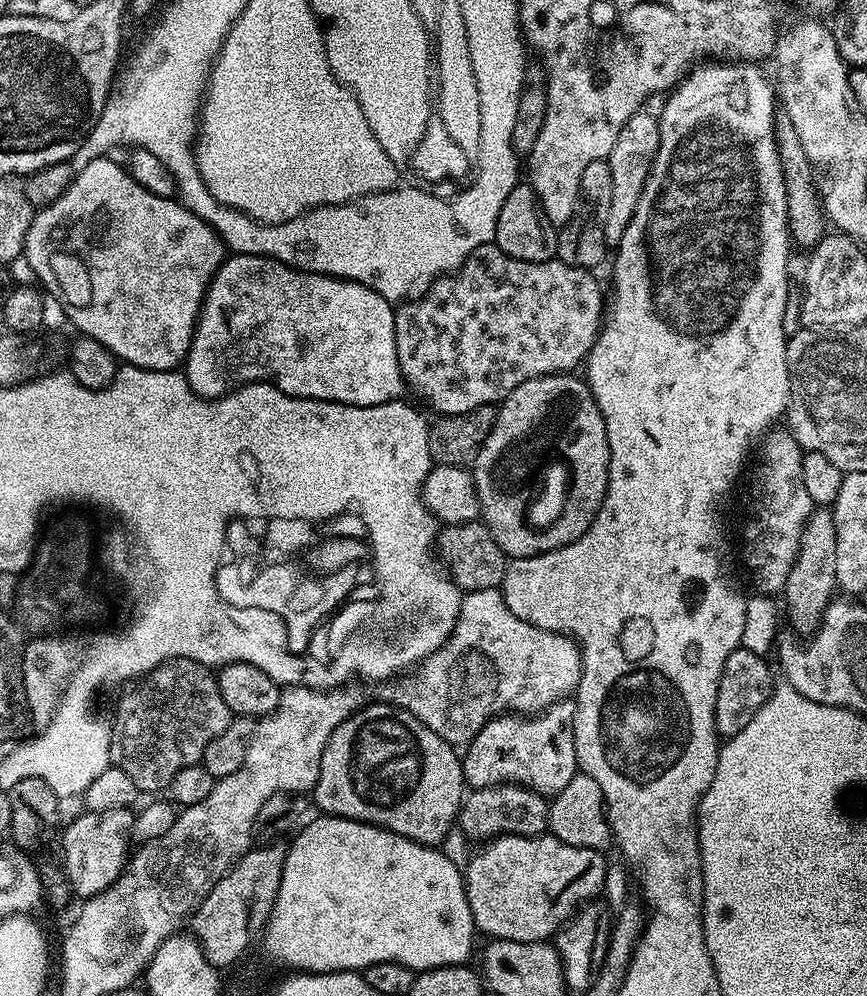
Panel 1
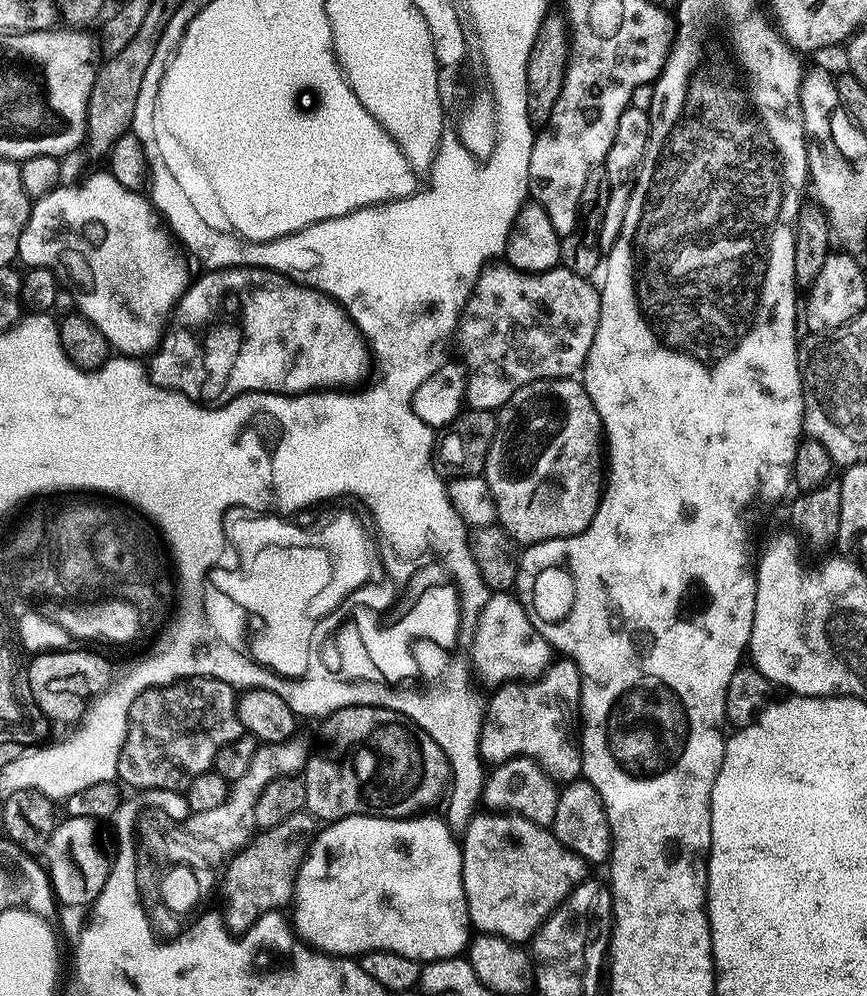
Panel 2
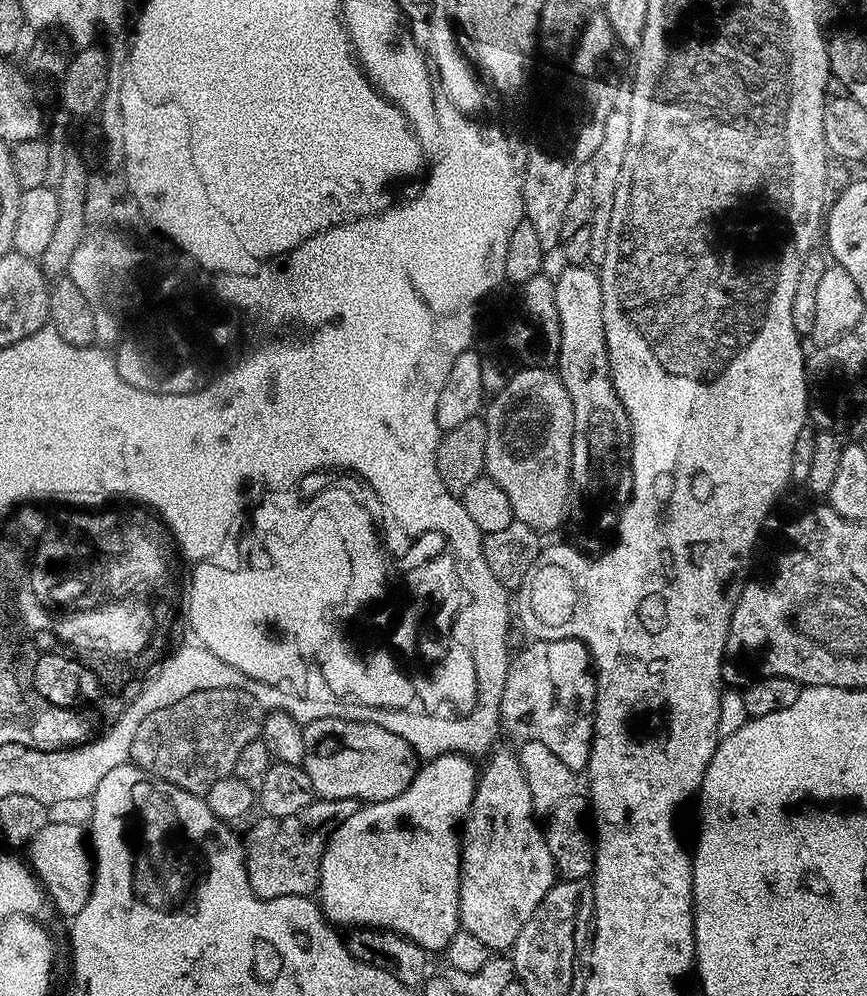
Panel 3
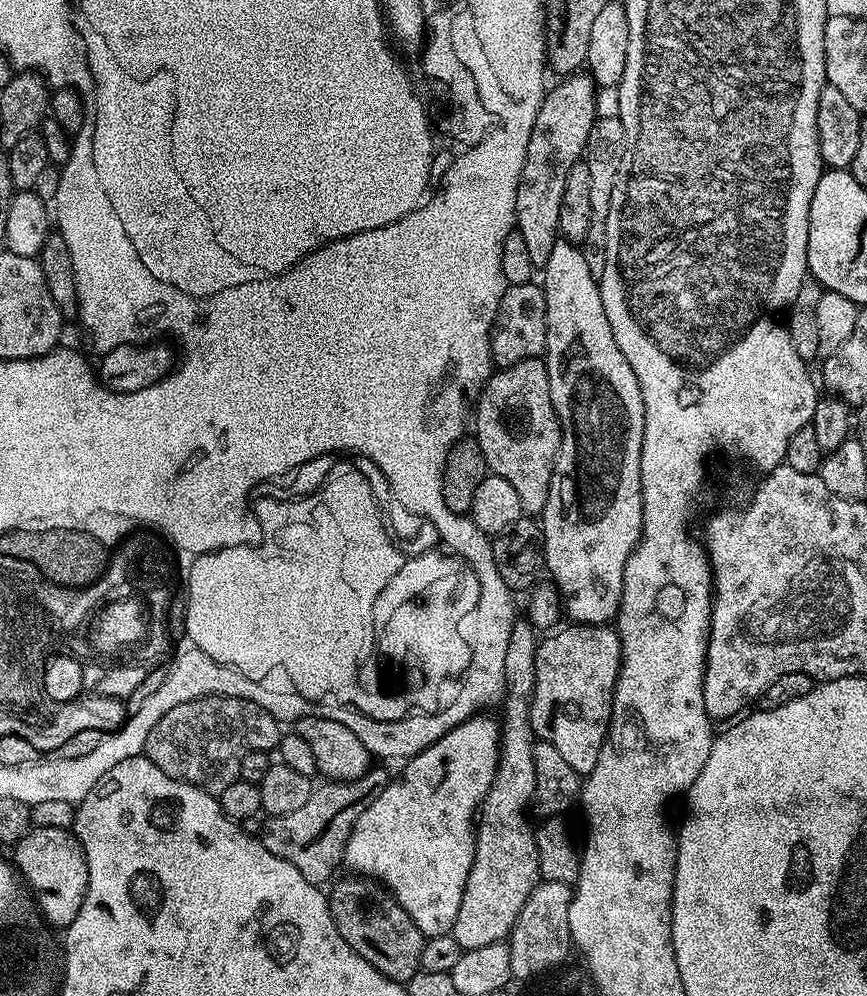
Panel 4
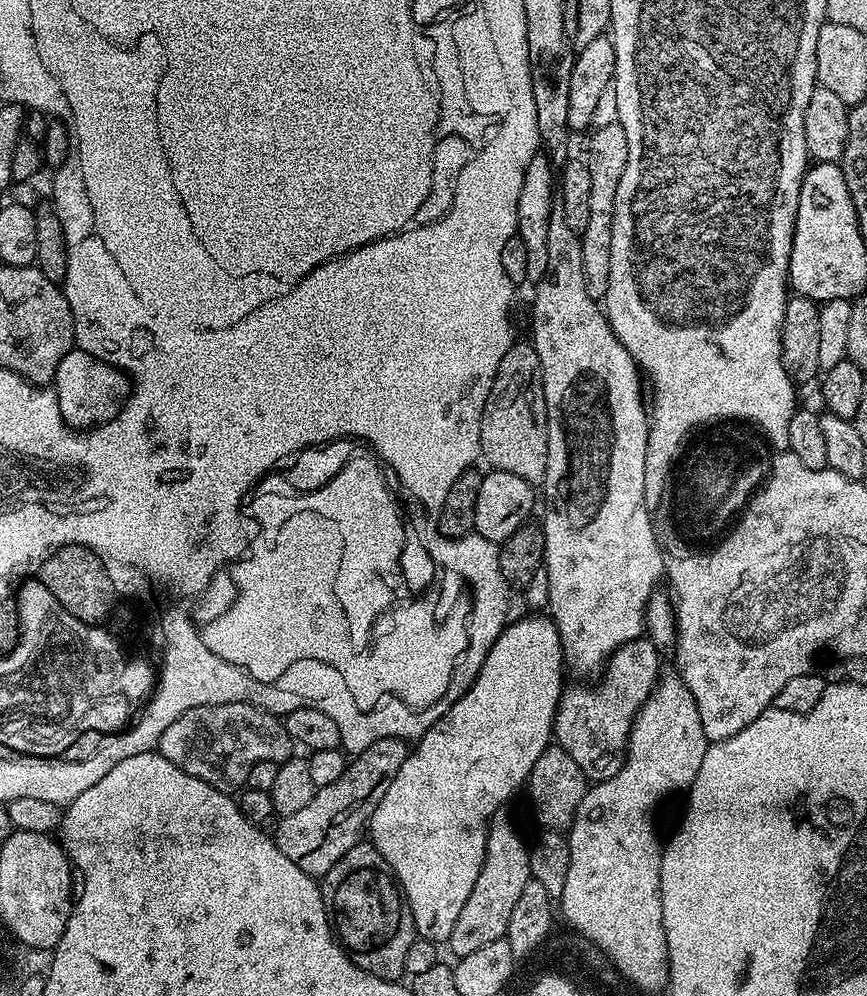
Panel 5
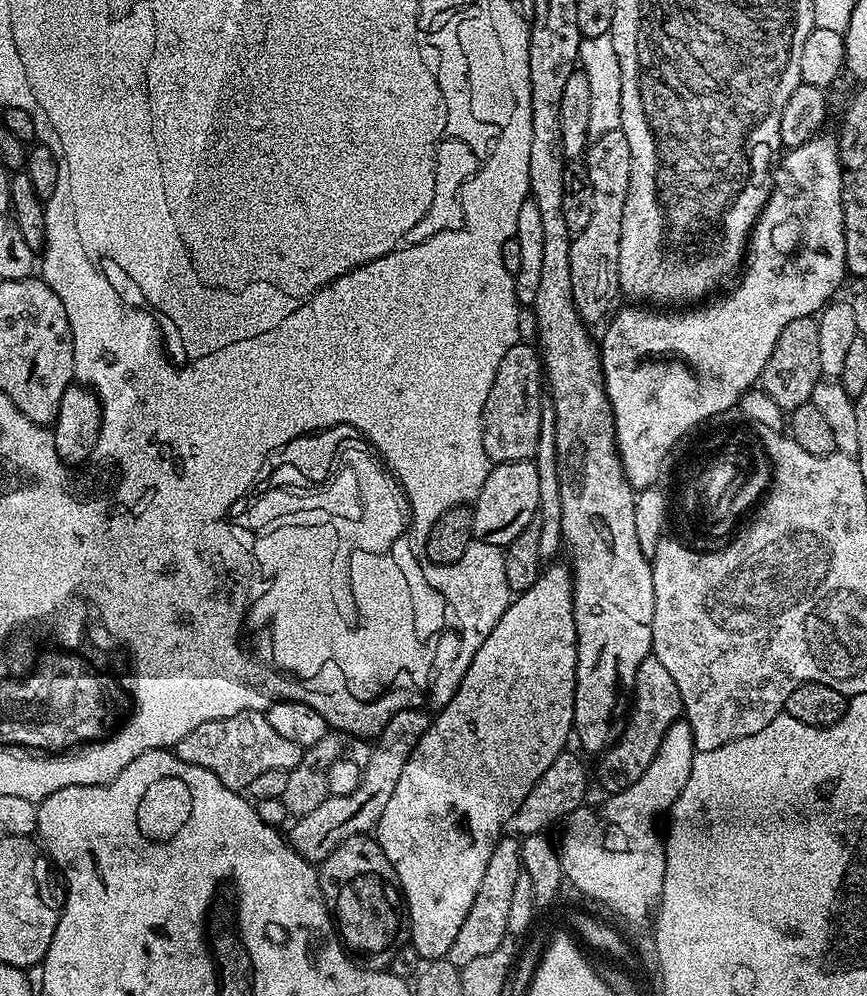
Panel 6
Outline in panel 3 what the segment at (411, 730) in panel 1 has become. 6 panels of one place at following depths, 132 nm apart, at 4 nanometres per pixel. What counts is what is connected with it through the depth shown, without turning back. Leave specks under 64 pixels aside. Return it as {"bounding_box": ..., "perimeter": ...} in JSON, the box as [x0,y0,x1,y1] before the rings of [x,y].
{"bounding_box":[303,718,418,805],"perimeter":[[[318,718],[303,725],[304,772],[322,800],[358,800],[361,805],[398,798],[414,782],[418,757],[406,738],[377,724],[346,718]]]}

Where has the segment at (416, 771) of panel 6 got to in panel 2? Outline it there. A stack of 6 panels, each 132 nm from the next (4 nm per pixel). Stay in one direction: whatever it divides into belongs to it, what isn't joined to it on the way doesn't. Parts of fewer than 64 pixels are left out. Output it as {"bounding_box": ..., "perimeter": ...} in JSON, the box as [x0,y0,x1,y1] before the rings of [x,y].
{"bounding_box":[290,814,470,962],"perimeter":[[[417,814],[407,818],[347,816],[321,827],[316,833],[315,840],[308,847],[308,852],[304,856],[304,862],[296,879],[296,895],[290,918],[294,923],[299,939],[320,952],[328,953],[330,956],[347,956],[349,958],[359,958],[363,952],[373,952],[374,950],[390,950],[394,954],[402,954],[402,958],[421,962],[445,960],[451,956],[461,955],[470,943],[470,921],[468,919],[464,883],[462,882],[462,844],[448,828],[448,821],[443,815],[428,815],[430,814]]]}

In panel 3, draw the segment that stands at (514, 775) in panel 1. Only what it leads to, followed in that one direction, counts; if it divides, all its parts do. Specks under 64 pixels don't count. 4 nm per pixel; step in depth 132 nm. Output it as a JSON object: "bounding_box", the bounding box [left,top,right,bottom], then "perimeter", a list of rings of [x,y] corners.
{"bounding_box":[500,638,596,774],"perimeter":[[[574,638],[532,640],[517,656],[515,653],[511,657],[500,703],[500,726],[505,737],[513,736],[516,742],[542,742],[542,746],[558,754],[558,758],[562,758],[572,772],[580,774],[587,769],[592,753],[595,717],[596,673],[592,670],[592,659],[582,642]]]}

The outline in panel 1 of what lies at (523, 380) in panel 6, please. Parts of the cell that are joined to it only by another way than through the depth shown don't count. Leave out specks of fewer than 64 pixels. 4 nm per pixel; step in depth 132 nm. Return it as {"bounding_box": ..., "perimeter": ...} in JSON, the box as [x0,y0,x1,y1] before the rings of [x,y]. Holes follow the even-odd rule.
{"bounding_box":[471,374,610,560],"perimeter":[[[557,374],[555,376],[539,376],[533,380],[522,382],[499,405],[496,421],[478,454],[476,463],[471,465],[472,481],[478,494],[480,503],[479,519],[494,534],[494,542],[504,551],[505,557],[521,560],[527,556],[540,556],[548,552],[548,544],[556,544],[556,540],[564,540],[568,536],[568,528],[576,532],[576,540],[590,530],[594,518],[604,501],[608,489],[608,467],[610,466],[610,446],[606,434],[604,415],[598,410],[596,400],[592,397],[587,383],[580,380],[576,374]],[[556,456],[570,458],[574,466],[572,481],[568,484],[568,497],[566,503],[576,516],[576,524],[560,524],[552,536],[532,536],[532,532],[524,532],[520,528],[520,512],[524,512],[524,496],[532,492],[532,484],[540,480],[540,472],[548,468],[548,460],[556,460]]]}

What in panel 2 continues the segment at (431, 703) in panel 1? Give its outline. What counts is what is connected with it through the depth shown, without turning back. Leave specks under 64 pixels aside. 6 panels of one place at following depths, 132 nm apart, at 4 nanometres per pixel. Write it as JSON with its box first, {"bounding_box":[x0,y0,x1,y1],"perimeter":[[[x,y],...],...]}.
{"bounding_box":[470,592,554,686],"perimeter":[[[492,592],[488,602],[480,615],[479,625],[476,627],[476,637],[472,640],[472,651],[470,653],[473,665],[478,669],[478,674],[491,686],[499,686],[513,680],[531,679],[540,675],[548,667],[554,656],[554,649],[551,644],[542,638],[534,630],[530,618],[524,612],[519,599],[512,592]]]}

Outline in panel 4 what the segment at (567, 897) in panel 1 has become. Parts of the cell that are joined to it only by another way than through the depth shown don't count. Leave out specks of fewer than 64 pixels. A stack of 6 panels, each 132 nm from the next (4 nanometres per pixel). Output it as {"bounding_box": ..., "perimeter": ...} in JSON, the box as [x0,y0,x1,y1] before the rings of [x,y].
{"bounding_box":[450,618,541,950],"perimeter":[[[526,618],[512,623],[510,642],[506,642],[504,663],[504,718],[500,725],[500,757],[494,774],[494,782],[478,809],[476,849],[474,866],[470,866],[470,878],[462,890],[462,906],[458,906],[458,918],[450,935],[458,942],[461,950],[490,946],[490,942],[504,942],[512,935],[512,927],[526,906],[526,898],[541,883],[538,866],[538,850],[533,825],[528,825],[524,815],[536,795],[534,786],[534,744],[538,737],[532,730],[530,706],[536,661],[537,629]]]}

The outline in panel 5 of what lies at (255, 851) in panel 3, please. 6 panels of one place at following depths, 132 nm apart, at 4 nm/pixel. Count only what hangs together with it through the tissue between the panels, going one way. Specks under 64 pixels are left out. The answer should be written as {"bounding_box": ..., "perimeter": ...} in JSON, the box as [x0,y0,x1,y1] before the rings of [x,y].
{"bounding_box":[274,738,409,878],"perimeter":[[[382,738],[374,742],[374,746],[355,753],[336,782],[317,788],[314,798],[310,798],[303,810],[279,821],[280,825],[274,831],[278,850],[282,850],[298,870],[313,878],[323,878],[330,866],[334,866],[334,862],[361,839],[373,810],[382,794],[390,790],[390,782],[394,782],[398,770],[402,770],[402,762],[406,762],[409,751],[407,739]]]}

